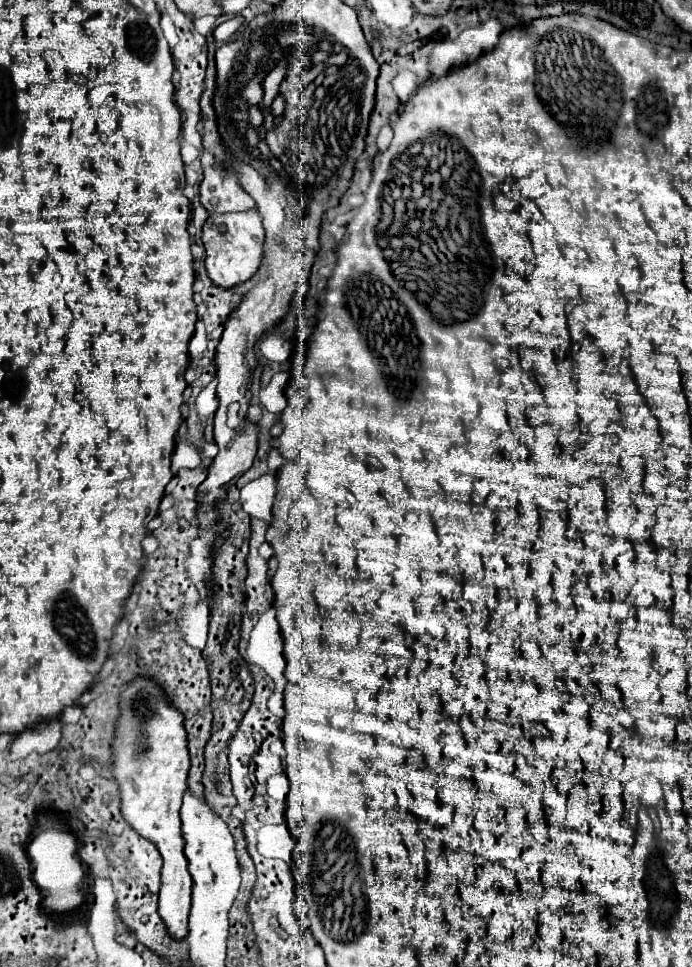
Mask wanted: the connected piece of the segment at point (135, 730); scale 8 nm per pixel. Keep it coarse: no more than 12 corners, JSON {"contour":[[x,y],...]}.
{"contour":[[154,683],[120,695],[122,815],[162,859],[158,915],[188,935],[182,717]]}

